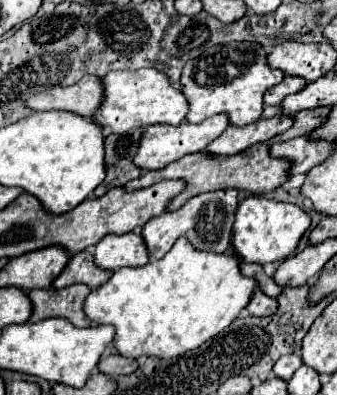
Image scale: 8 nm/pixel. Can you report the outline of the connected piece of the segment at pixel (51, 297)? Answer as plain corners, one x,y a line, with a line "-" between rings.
70,285
58,291
54,291
52,287
28,291
28,297
32,301
30,323
36,323
48,317
62,317
62,319
68,319
74,327
90,325
90,321
82,311
82,303
88,293
90,289
86,285

